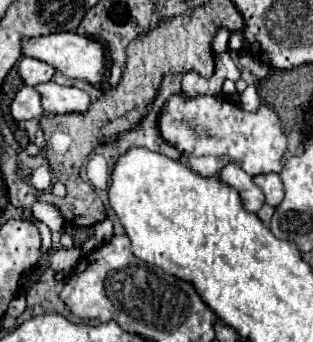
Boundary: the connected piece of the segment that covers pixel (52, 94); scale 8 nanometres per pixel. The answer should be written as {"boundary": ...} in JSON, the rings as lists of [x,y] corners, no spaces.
{"boundary":[[[44,82],[36,84],[34,90],[40,90],[42,108],[52,114],[66,114],[66,112],[86,112],[90,106],[90,98],[86,92],[72,88],[72,86],[60,86],[56,82]]]}

